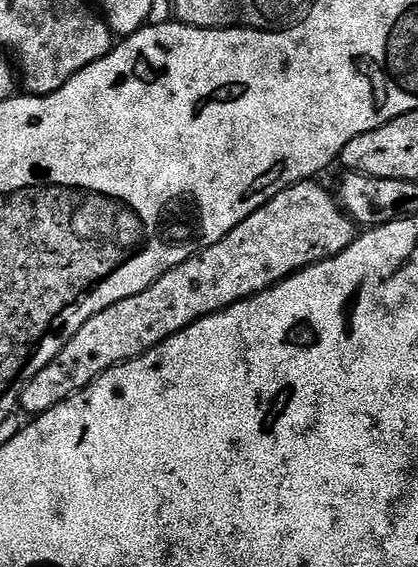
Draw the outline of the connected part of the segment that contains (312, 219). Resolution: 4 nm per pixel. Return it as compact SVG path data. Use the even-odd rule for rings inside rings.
M303 182L286 188L276 198L272 198L260 210L256 210L236 230L232 230L220 242L196 252L192 258L180 262L168 274L164 274L148 290L140 294L132 294L132 298L124 298L124 302L116 302L108 306L100 314L88 318L72 338L68 338L68 346L36 374L24 386L18 395L18 408L27 412L27 417L39 416L41 412L52 410L61 400L68 400L77 392L83 392L98 376L103 376L110 368L143 356L149 348L155 348L172 334L184 330L190 324L195 324L200 318L222 312L236 302L246 300L258 292L268 290L273 284L287 280L293 272L300 271L313 264L324 262L328 258L336 258L356 239L356 225L345 212L342 211L337 199L330 196L318 185L318 182Z

